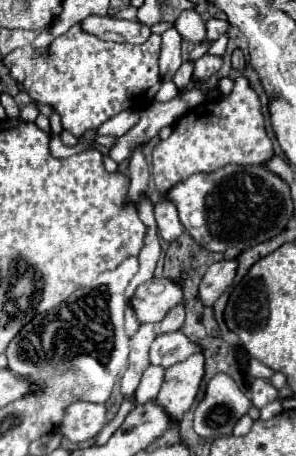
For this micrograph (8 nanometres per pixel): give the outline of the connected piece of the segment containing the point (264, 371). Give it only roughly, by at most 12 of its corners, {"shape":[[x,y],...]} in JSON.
{"shape":[[249,360],[249,374],[255,378],[271,378],[269,366],[259,360]]}

